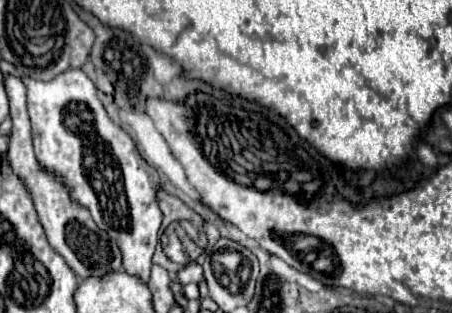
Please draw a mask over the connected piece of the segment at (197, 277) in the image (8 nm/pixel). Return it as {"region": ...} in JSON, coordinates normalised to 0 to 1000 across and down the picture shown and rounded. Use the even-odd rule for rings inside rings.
{"region":[[[436,840],[409,847],[409,853],[400,859],[400,872],[392,872],[387,885],[392,885],[405,911],[414,911],[414,904],[449,904],[449,898],[454,898],[454,891],[449,891],[449,853],[436,847]]]}

